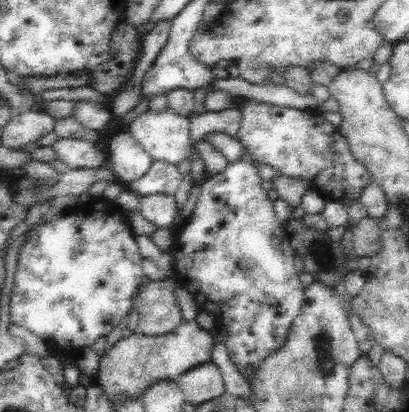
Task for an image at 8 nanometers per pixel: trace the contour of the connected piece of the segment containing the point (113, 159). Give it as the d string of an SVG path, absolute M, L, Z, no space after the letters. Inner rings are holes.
M127 130L114 132L109 140L108 164L113 175L124 185L141 178L153 160L150 155L133 139Z

